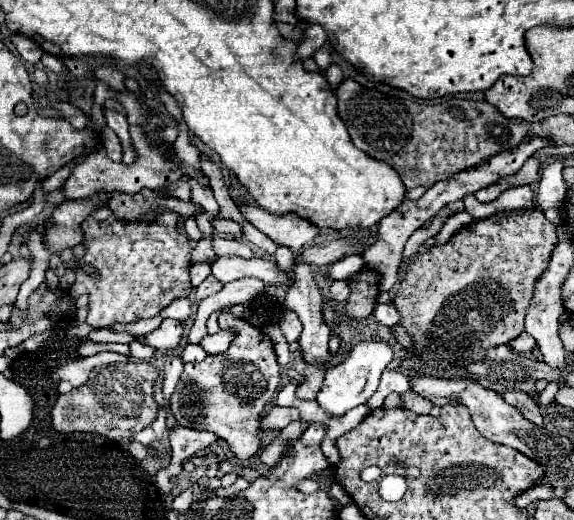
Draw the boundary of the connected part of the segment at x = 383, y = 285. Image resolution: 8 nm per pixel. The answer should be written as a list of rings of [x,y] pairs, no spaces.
[[[529,137],[529,139],[523,139],[515,149],[511,151],[505,151],[505,153],[499,153],[499,155],[493,155],[491,159],[471,167],[471,169],[465,169],[461,173],[457,173],[453,179],[447,179],[447,181],[441,181],[437,185],[433,185],[431,189],[425,191],[425,195],[417,201],[409,201],[405,199],[399,207],[395,207],[385,219],[381,219],[379,223],[379,231],[377,231],[377,241],[373,243],[373,247],[363,255],[367,267],[379,267],[379,273],[381,273],[381,281],[379,281],[379,291],[389,291],[397,277],[399,277],[399,265],[401,265],[401,255],[403,255],[403,247],[407,243],[407,239],[411,237],[413,231],[417,231],[419,227],[423,227],[431,217],[435,217],[439,213],[439,209],[443,209],[445,205],[457,201],[457,199],[463,199],[465,195],[469,193],[477,193],[479,189],[485,189],[485,187],[491,187],[493,183],[505,179],[505,177],[511,177],[515,175],[521,165],[531,157],[535,155],[539,149],[543,147],[549,147],[549,139],[545,137]]]

